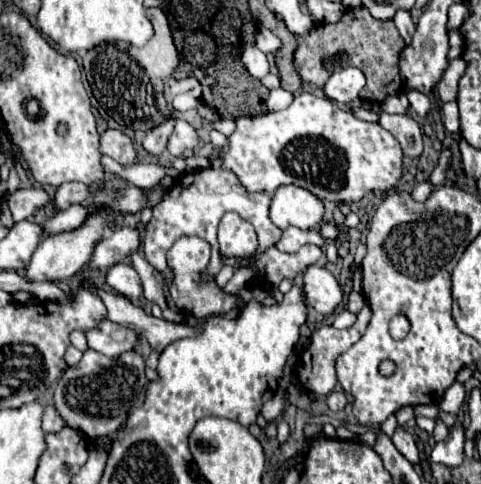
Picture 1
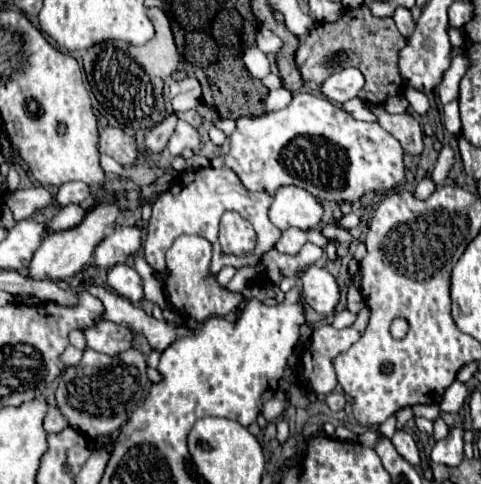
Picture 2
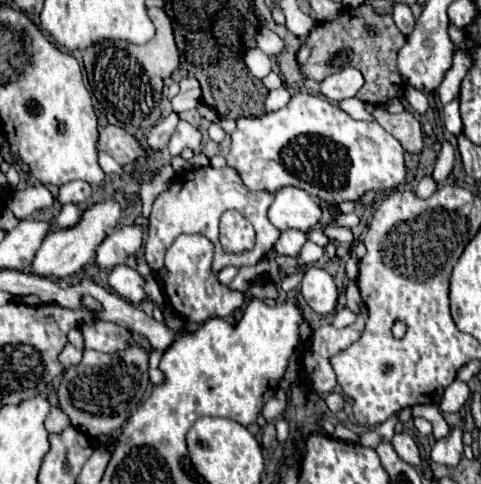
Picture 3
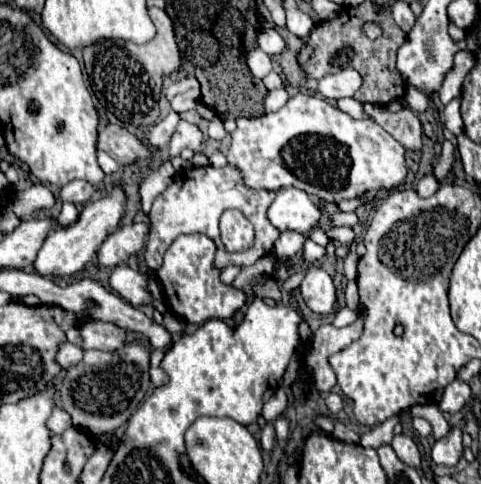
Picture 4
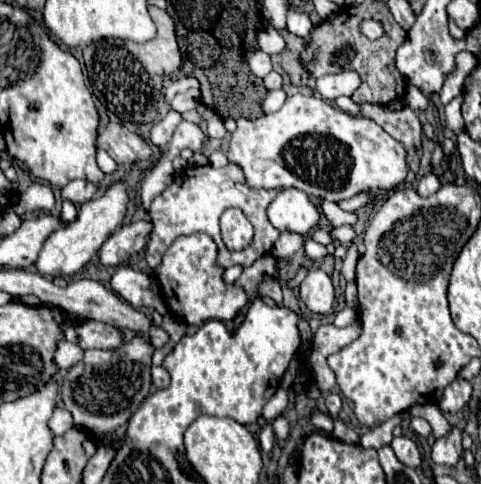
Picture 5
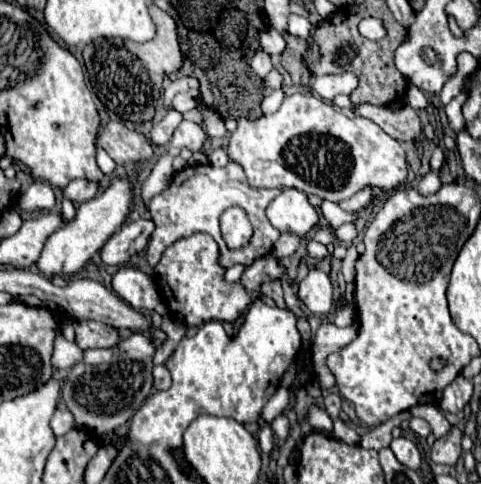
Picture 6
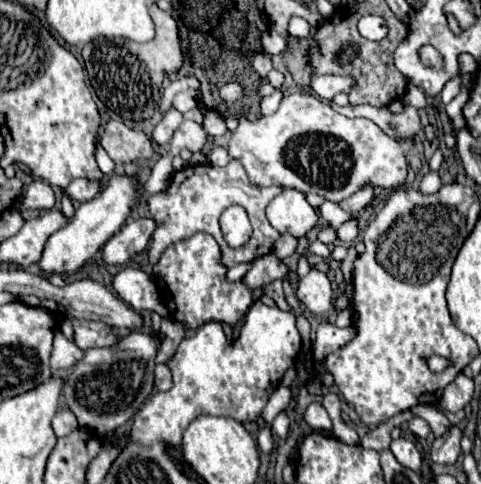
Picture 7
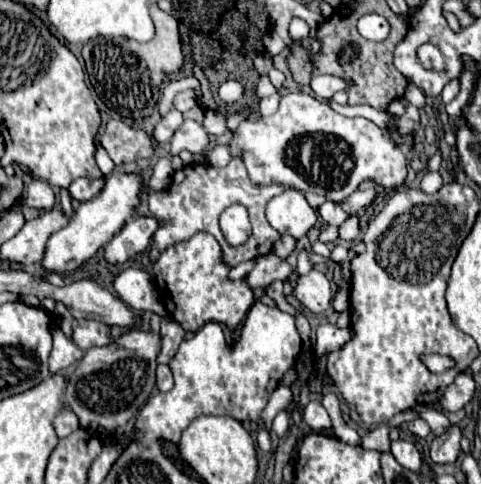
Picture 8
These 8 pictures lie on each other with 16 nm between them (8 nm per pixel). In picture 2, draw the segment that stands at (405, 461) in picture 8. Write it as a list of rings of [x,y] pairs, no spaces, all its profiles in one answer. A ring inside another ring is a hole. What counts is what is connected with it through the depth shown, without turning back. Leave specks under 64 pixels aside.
[[[396,430],[396,434],[392,436],[392,444],[396,446],[396,450],[398,450],[398,452],[400,452],[412,466],[420,464],[420,456],[418,456],[416,442],[414,442],[414,438],[412,438],[408,432],[404,432],[404,430]]]

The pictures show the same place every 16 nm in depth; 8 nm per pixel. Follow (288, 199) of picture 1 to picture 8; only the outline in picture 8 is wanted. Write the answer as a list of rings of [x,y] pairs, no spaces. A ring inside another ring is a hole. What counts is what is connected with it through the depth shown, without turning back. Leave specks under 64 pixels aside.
[[[286,188],[282,194],[270,200],[266,206],[266,218],[280,234],[290,234],[294,238],[306,236],[306,232],[318,220],[316,210],[306,202],[304,194],[294,188]]]

